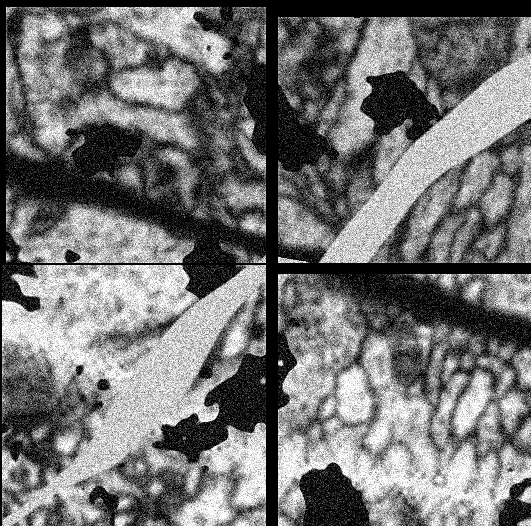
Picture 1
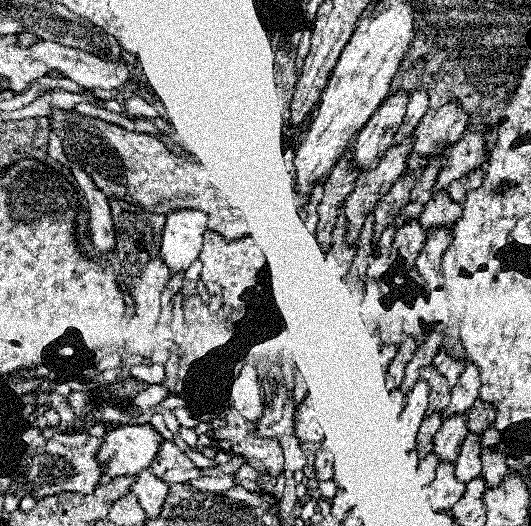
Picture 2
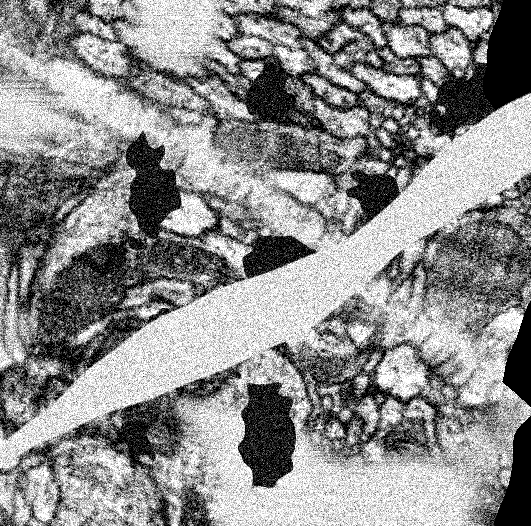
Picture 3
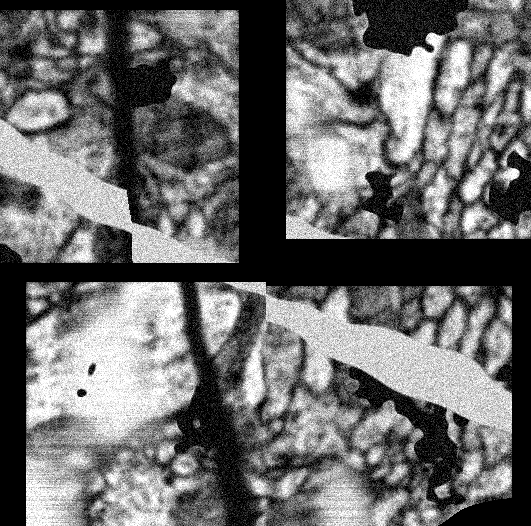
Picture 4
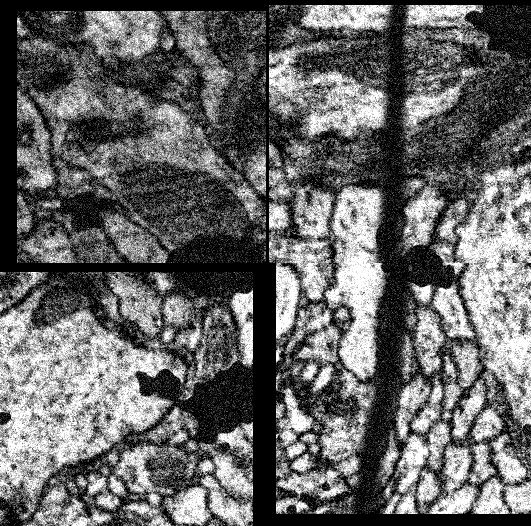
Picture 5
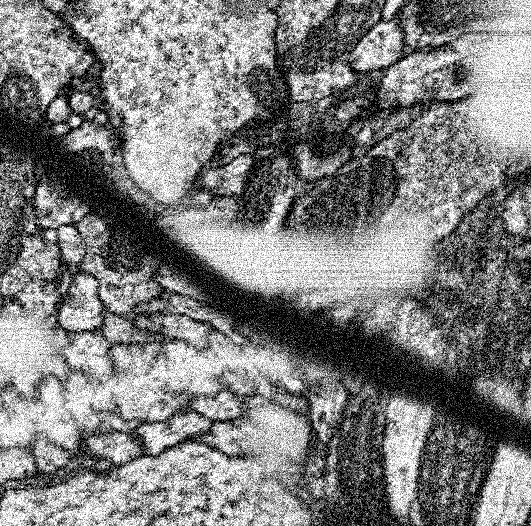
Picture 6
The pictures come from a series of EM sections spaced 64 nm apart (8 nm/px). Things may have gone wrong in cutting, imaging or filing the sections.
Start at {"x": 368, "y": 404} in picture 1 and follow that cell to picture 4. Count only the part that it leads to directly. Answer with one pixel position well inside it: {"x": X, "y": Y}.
{"x": 317, "y": 368}

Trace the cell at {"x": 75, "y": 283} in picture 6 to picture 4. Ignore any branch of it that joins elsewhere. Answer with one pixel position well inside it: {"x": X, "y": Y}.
{"x": 373, "y": 430}

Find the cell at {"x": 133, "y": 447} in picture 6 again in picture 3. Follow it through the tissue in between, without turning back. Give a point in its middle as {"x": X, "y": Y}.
{"x": 313, "y": 27}

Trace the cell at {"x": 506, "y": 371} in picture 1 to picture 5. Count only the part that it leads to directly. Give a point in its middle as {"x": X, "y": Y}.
{"x": 429, "y": 415}

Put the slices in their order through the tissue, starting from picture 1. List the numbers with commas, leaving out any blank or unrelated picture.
1, 2, 3, 4, 5, 6

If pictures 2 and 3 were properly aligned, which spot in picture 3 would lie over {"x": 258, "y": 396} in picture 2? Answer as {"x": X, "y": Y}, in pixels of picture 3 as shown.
{"x": 316, "y": 176}

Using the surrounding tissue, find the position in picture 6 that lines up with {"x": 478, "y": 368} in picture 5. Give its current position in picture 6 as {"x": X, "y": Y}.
{"x": 118, "y": 454}

